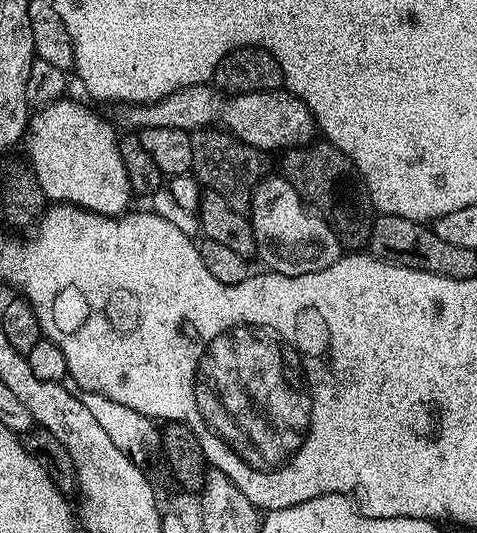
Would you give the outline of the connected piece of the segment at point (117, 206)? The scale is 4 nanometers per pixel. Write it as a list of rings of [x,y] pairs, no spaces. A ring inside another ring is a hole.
[[[70,99],[57,100],[54,104],[35,111],[29,117],[24,137],[26,156],[31,164],[29,167],[40,182],[40,190],[44,190],[47,201],[56,204],[74,204],[77,208],[101,216],[121,216],[131,207],[132,189],[124,166],[120,136],[114,133],[113,123],[110,125],[92,109],[85,108],[84,105]]]

